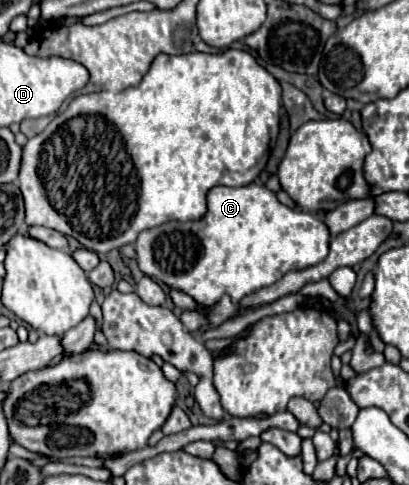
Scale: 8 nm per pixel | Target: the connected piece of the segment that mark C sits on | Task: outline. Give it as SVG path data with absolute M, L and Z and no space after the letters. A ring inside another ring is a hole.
M247 184L247 186L239 186L239 188L229 188L229 186L215 186L207 192L207 214L199 220L187 220L187 222L179 222L179 220L171 220L171 222L165 222L161 226L155 226L155 228L149 228L149 230L143 230L135 242L135 252L137 252L137 264L139 264L139 270L171 288L177 288L177 290L183 290L185 294L189 294L197 304L215 304L221 296L229 296L233 302L239 302L243 296L259 290L259 288L265 288L265 286L271 286L275 284L279 278L283 278L285 272L289 270L301 270L301 268L307 268L307 266L315 266L319 264L327 252L329 252L329 230L325 226L323 220L319 220L317 216L313 214L307 214L307 212L299 212L299 210L293 210L289 206L283 206L279 204L277 196L263 184Z

